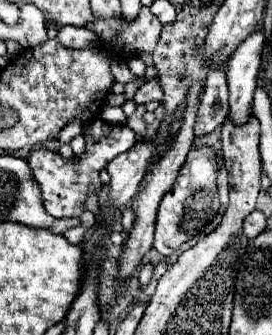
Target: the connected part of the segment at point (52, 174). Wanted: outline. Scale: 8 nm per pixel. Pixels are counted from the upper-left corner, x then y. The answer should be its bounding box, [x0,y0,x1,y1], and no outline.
[27,119,137,219]

